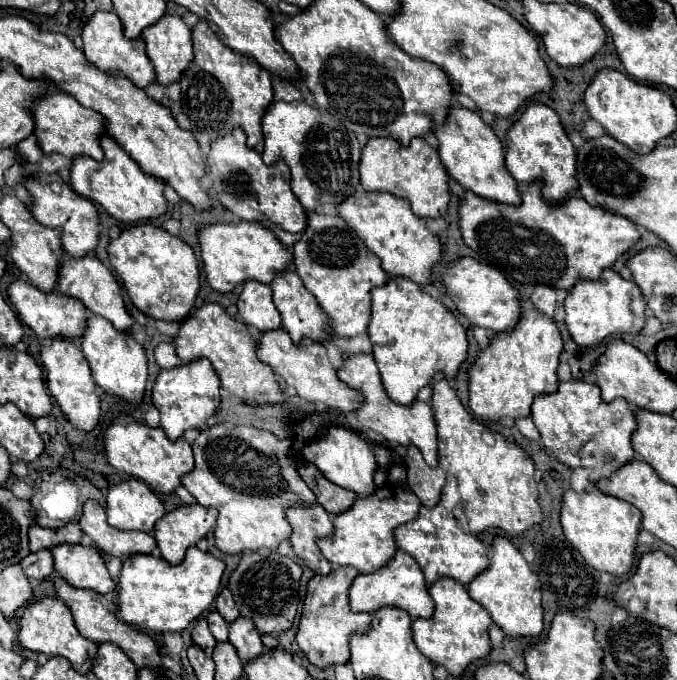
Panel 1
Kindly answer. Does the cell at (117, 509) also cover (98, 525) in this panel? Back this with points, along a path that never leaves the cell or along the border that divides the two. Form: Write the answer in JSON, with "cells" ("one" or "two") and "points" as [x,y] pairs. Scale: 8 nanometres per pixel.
{"cells":"two","points":[[105,507],[108,524],[110,526],[113,526],[114,528],[117,528],[118,530],[124,532],[136,531],[153,533]]}

